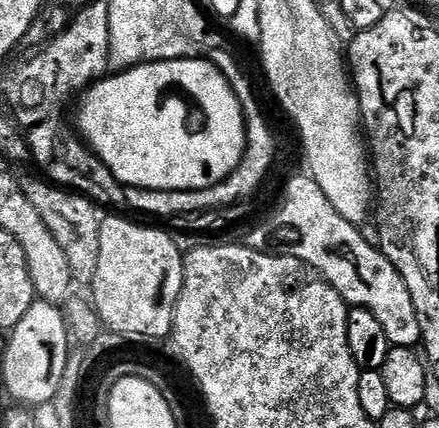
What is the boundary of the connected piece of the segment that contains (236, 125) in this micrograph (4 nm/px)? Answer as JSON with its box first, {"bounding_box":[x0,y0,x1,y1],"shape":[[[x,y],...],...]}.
{"bounding_box":[77,58,245,192],"shape":[[[186,58],[183,60],[155,60],[147,64],[137,64],[124,72],[106,75],[92,83],[80,93],[82,104],[77,108],[77,128],[80,139],[84,141],[102,163],[109,168],[118,183],[125,188],[146,188],[160,192],[194,192],[215,186],[227,179],[241,164],[245,153],[245,116],[240,100],[236,97],[227,78],[205,58]]]}

